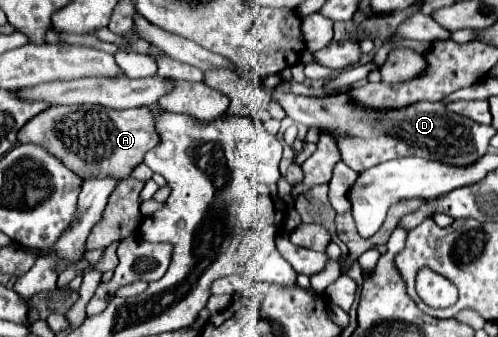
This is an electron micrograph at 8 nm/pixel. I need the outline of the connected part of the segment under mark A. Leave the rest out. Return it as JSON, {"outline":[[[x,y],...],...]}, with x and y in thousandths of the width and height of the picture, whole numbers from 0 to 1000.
{"outline":[[[139,312],[139,318],[94,318],[94,329],[82,329],[70,353],[58,353],[34,412],[38,424],[70,424],[90,436],[98,454],[118,466],[143,507],[151,507],[167,537],[183,519],[215,525],[231,519],[235,531],[255,531],[271,490],[287,478],[287,460],[303,448],[319,424],[319,395],[311,395],[311,318],[267,318],[267,323],[223,323],[203,312]]]}

